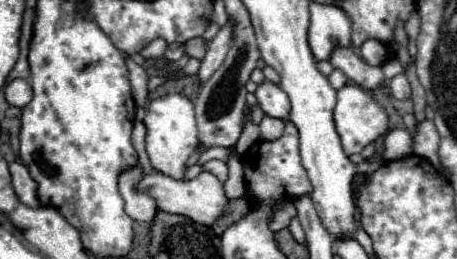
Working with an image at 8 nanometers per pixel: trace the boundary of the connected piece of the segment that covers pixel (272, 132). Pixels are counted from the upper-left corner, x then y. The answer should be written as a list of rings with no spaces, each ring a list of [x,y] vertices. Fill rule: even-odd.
[[[264,115],[262,123],[260,123],[260,139],[274,141],[274,139],[278,139],[282,135],[282,129],[284,129],[284,121],[282,119]]]

